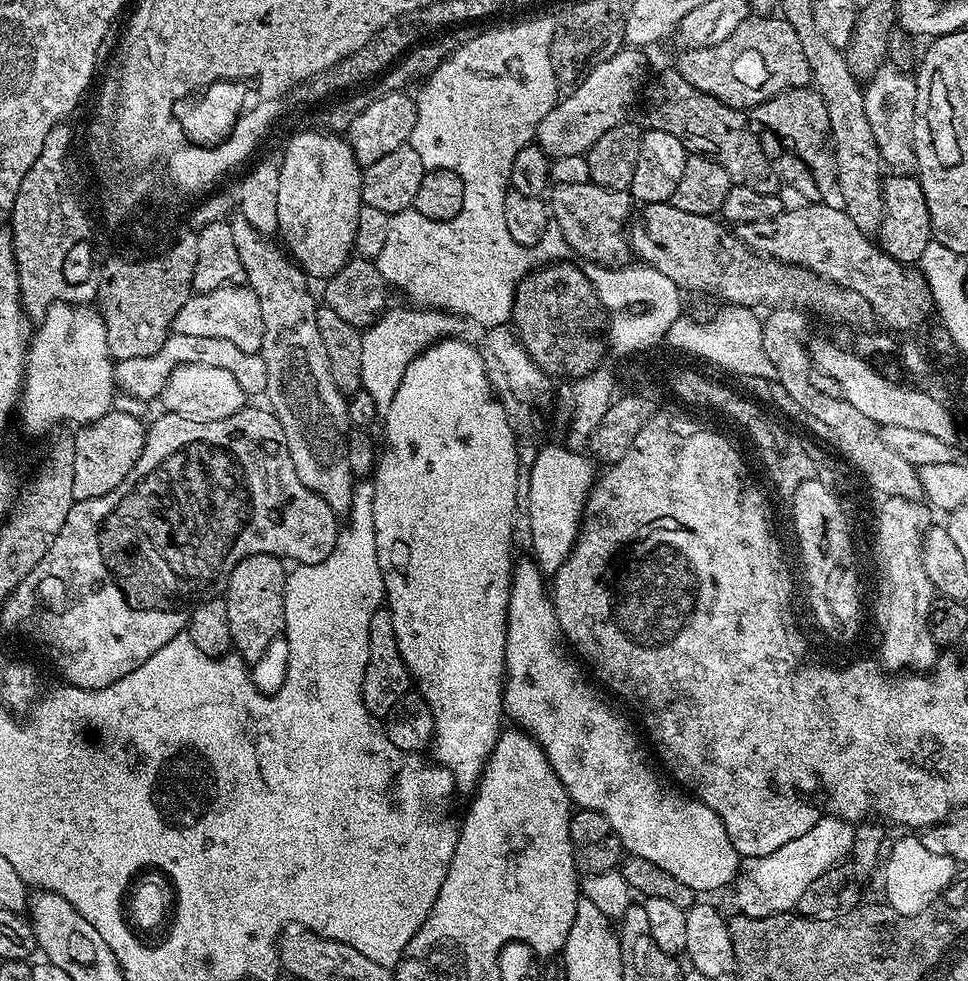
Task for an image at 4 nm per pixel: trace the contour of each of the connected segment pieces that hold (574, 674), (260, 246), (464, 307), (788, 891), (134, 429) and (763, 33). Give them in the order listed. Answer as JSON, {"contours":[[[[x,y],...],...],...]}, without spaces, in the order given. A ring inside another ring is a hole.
{"contours":[[[[517,559],[512,565],[504,659],[503,711],[507,719],[509,716],[516,723],[513,725],[517,729],[527,732],[540,743],[554,774],[558,774],[569,801],[577,809],[589,808],[600,812],[606,822],[614,826],[614,834],[618,834],[620,847],[627,855],[647,858],[649,862],[654,862],[654,866],[662,866],[662,870],[686,882],[686,886],[693,888],[697,894],[716,892],[724,887],[727,889],[737,879],[736,867],[739,864],[741,867],[742,860],[736,855],[730,834],[726,834],[726,826],[722,826],[722,818],[718,818],[718,814],[710,810],[710,806],[706,806],[695,796],[677,790],[671,783],[668,785],[660,781],[660,776],[656,773],[657,765],[648,761],[649,749],[642,740],[640,745],[631,722],[618,709],[612,708],[607,695],[600,696],[601,689],[574,659],[556,617],[552,598],[546,587],[545,573],[541,572],[535,559],[527,559]]],[[[236,218],[231,221],[232,233],[234,234],[234,246],[238,246],[238,258],[242,262],[242,270],[244,271],[244,280],[247,287],[254,290],[254,294],[258,298],[258,306],[262,308],[262,326],[264,333],[262,334],[262,346],[260,347],[259,355],[266,362],[266,386],[264,392],[268,401],[267,407],[278,418],[278,422],[284,431],[286,438],[286,446],[288,447],[288,457],[292,463],[292,469],[296,472],[296,476],[300,479],[300,484],[303,488],[308,488],[314,494],[318,494],[318,498],[322,498],[328,503],[329,507],[337,514],[348,512],[348,507],[352,501],[352,486],[354,477],[351,472],[349,459],[347,458],[347,434],[350,429],[348,419],[348,400],[345,393],[340,391],[339,386],[334,382],[334,378],[330,378],[330,358],[326,354],[326,346],[322,346],[322,334],[318,334],[318,322],[316,321],[316,309],[318,300],[312,297],[312,292],[308,289],[310,284],[309,277],[305,276],[304,269],[292,259],[291,255],[275,239],[264,236],[258,230],[254,230],[254,226],[250,226],[250,222],[246,222],[242,218]]],[[[551,15],[549,17],[536,16],[533,20],[520,20],[517,24],[504,24],[501,28],[488,28],[485,32],[477,31],[457,52],[453,52],[450,58],[446,58],[446,62],[442,62],[442,66],[438,66],[438,70],[434,70],[434,74],[430,74],[427,80],[419,85],[418,91],[420,93],[415,93],[416,121],[414,122],[414,130],[410,141],[412,148],[418,150],[418,158],[422,158],[425,169],[454,170],[458,174],[458,178],[462,178],[464,183],[462,210],[454,218],[450,218],[446,222],[431,220],[414,210],[398,212],[388,217],[390,227],[386,233],[386,242],[382,246],[382,254],[378,254],[375,258],[375,266],[382,274],[385,284],[391,286],[395,291],[397,288],[398,291],[405,292],[412,299],[409,301],[421,309],[440,309],[444,312],[451,312],[454,315],[474,318],[475,321],[482,322],[487,326],[494,326],[494,324],[507,325],[512,318],[512,307],[516,301],[516,288],[524,281],[524,277],[529,272],[547,265],[549,262],[560,262],[565,259],[566,245],[559,231],[549,230],[545,232],[539,244],[527,248],[518,242],[514,242],[514,238],[510,236],[510,230],[506,230],[506,214],[504,213],[504,196],[510,190],[514,158],[518,154],[518,150],[522,150],[535,141],[539,123],[542,122],[542,118],[546,117],[546,114],[550,112],[558,101],[558,94],[556,94],[558,85],[552,59],[550,58],[550,42],[554,38],[555,25],[556,21]]],[[[826,814],[818,823],[810,826],[810,830],[806,830],[806,834],[802,834],[802,838],[794,838],[794,842],[786,842],[786,846],[778,846],[778,850],[774,850],[774,854],[751,857],[747,861],[748,868],[746,864],[746,874],[750,878],[754,878],[754,883],[764,892],[765,897],[770,901],[773,913],[795,909],[798,898],[802,898],[806,886],[810,886],[810,882],[814,882],[814,878],[826,874],[826,870],[835,868],[844,860],[849,859],[855,833],[856,828],[849,821],[842,820],[839,816]]],[[[113,410],[102,414],[94,422],[83,425],[79,429],[76,440],[71,441],[74,458],[74,501],[102,498],[102,494],[110,494],[130,470],[134,470],[134,462],[142,454],[145,421],[140,421],[132,412]]],[[[772,15],[756,18],[760,20],[741,19],[738,30],[734,30],[734,34],[730,34],[730,38],[726,38],[724,42],[718,42],[709,48],[681,51],[680,61],[675,61],[674,64],[676,71],[682,74],[682,78],[686,78],[686,82],[690,82],[690,86],[694,86],[694,90],[702,90],[702,94],[710,94],[710,98],[718,98],[718,102],[741,110],[751,110],[778,93],[787,92],[789,88],[809,87],[812,70],[802,54],[794,27],[779,15]]]]}

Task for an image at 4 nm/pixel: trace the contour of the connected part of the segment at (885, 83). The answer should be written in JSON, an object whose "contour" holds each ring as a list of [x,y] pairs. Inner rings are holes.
{"contour":[[[885,62],[863,85],[865,114],[870,122],[871,133],[880,159],[888,164],[893,173],[908,174],[915,169],[916,155],[912,145],[912,127],[914,126],[914,106],[916,105],[916,81],[911,71],[896,69]]]}

